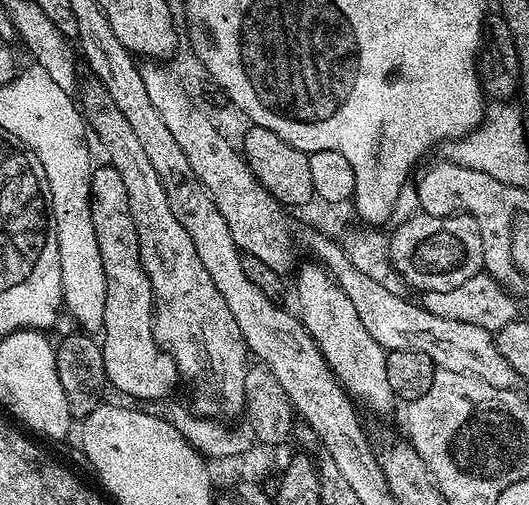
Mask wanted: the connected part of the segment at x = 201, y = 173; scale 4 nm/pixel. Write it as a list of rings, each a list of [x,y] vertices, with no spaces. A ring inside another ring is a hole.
[[[148,60],[144,61],[139,67],[145,90],[148,91],[149,102],[153,103],[153,108],[161,114],[161,118],[164,119],[165,126],[168,126],[174,141],[177,142],[181,150],[184,151],[186,158],[189,159],[194,176],[205,185],[207,192],[214,200],[214,204],[221,212],[222,217],[225,218],[230,234],[233,236],[234,244],[244,255],[247,255],[250,259],[251,257],[255,258],[277,274],[285,274],[292,267],[293,270],[296,267],[295,252],[291,246],[291,226],[287,220],[288,211],[279,200],[275,199],[261,185],[242,153],[236,147],[234,149],[232,144],[217,130],[212,120],[195,106],[180,80],[165,68],[167,67],[162,63]]]

